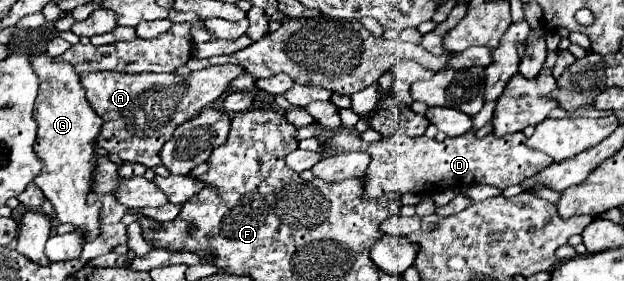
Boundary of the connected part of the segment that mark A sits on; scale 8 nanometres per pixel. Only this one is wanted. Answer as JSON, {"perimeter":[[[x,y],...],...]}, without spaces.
{"perimeter":[[[237,64],[209,66],[183,76],[175,86],[169,88],[169,74],[123,74],[105,70],[83,74],[81,84],[87,90],[87,100],[91,102],[93,110],[105,120],[101,132],[97,134],[97,144],[107,152],[117,154],[125,162],[137,162],[153,168],[161,164],[159,152],[173,136],[175,128],[219,100],[229,82],[241,74],[243,70]]]}

